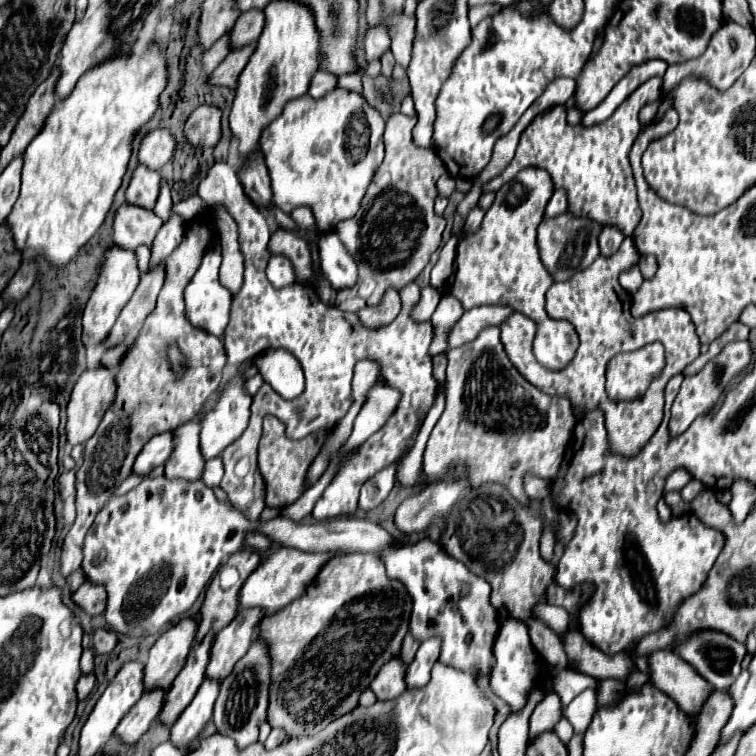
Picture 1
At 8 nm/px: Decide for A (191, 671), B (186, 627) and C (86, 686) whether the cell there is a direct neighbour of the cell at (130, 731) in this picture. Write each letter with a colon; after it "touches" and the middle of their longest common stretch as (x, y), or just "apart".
A: touches (162, 704)
B: touches (154, 689)
C: apart

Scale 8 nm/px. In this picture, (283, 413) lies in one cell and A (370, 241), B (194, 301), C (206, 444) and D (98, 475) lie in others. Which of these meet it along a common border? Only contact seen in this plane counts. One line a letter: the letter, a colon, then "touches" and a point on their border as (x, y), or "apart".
A: touches (343, 310)
B: touches (229, 318)
C: touches (242, 432)
D: touches (225, 362)

